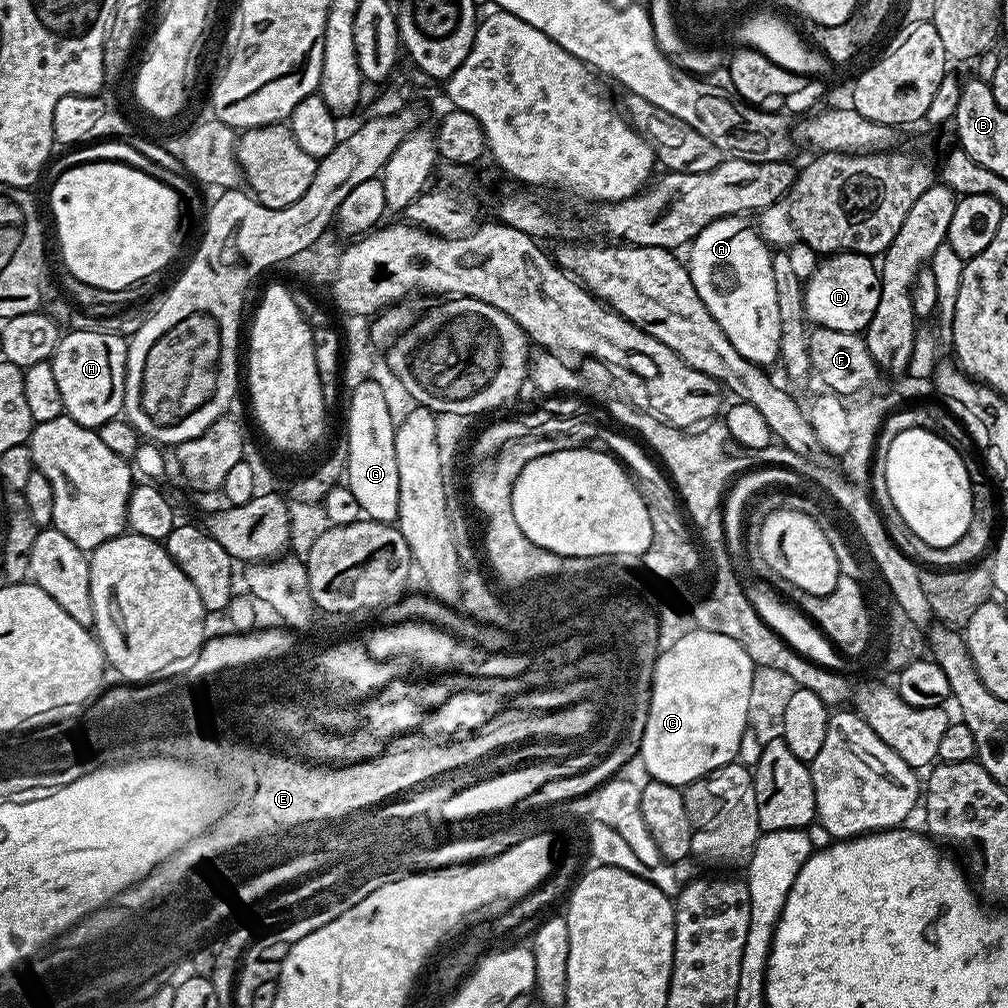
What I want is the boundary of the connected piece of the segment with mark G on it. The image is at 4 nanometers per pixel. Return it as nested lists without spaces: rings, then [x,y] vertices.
[[[376,378],[368,379],[347,393],[348,396],[348,464],[346,486],[367,519],[380,523],[397,523],[398,454],[394,454],[397,421],[392,420],[388,396]]]

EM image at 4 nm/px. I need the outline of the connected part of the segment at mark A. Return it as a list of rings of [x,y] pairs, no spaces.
[[[747,215],[727,216],[710,222],[692,239],[686,267],[698,290],[698,298],[722,326],[735,350],[750,362],[769,366],[780,360],[782,319],[778,316],[774,284],[773,249],[760,236],[760,229]]]

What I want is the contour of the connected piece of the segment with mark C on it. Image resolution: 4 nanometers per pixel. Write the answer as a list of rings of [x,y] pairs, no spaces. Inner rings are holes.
[[[699,627],[696,632],[679,639],[674,646],[661,651],[653,670],[649,716],[638,755],[651,779],[683,786],[712,776],[737,759],[736,751],[744,740],[744,731],[748,732],[750,728],[747,711],[753,671],[750,654],[746,654],[740,640],[729,633],[716,633]]]

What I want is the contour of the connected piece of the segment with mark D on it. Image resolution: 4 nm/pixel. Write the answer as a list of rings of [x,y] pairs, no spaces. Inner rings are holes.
[[[837,252],[825,255],[817,263],[814,274],[803,285],[803,289],[804,314],[813,325],[863,333],[870,318],[874,318],[874,310],[878,310],[880,273],[869,257],[857,252]]]

